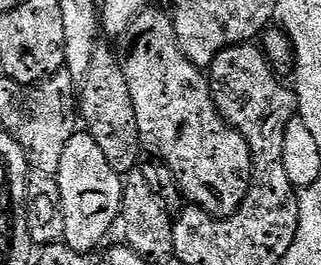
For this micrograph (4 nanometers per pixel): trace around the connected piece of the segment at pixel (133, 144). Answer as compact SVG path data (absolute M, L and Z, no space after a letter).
M95 49L94 66L88 72L88 79L82 82L82 93L78 98L78 110L87 133L98 140L98 148L106 152L110 164L121 172L127 172L137 165L140 158L142 131L134 108L130 84L124 75L123 65L108 50Z

